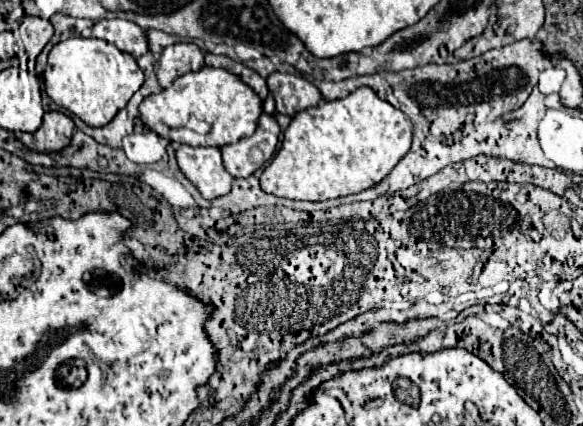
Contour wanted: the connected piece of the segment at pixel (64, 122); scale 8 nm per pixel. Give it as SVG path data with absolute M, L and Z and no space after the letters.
M60 111L44 113L44 121L36 133L26 133L22 141L28 149L38 153L58 153L70 145L74 133L74 123L68 115Z

